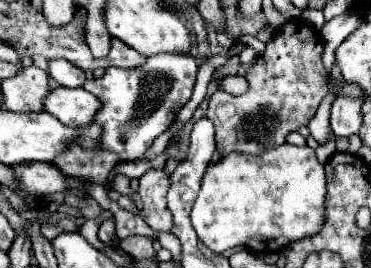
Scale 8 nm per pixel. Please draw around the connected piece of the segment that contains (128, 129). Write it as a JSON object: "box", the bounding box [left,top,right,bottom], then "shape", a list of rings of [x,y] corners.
{"box":[83,54,197,162],"shape":[[[161,54],[147,58],[147,64],[141,68],[107,68],[99,80],[85,80],[83,88],[103,100],[103,108],[95,120],[103,128],[101,146],[117,152],[123,162],[139,160],[153,140],[173,124],[185,102],[189,102],[195,76],[197,58],[191,54]]]}

